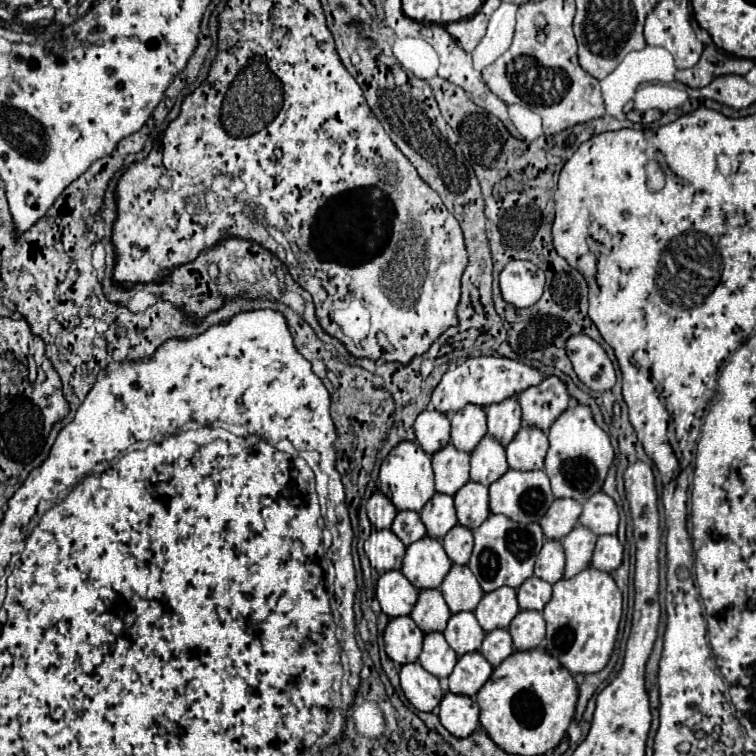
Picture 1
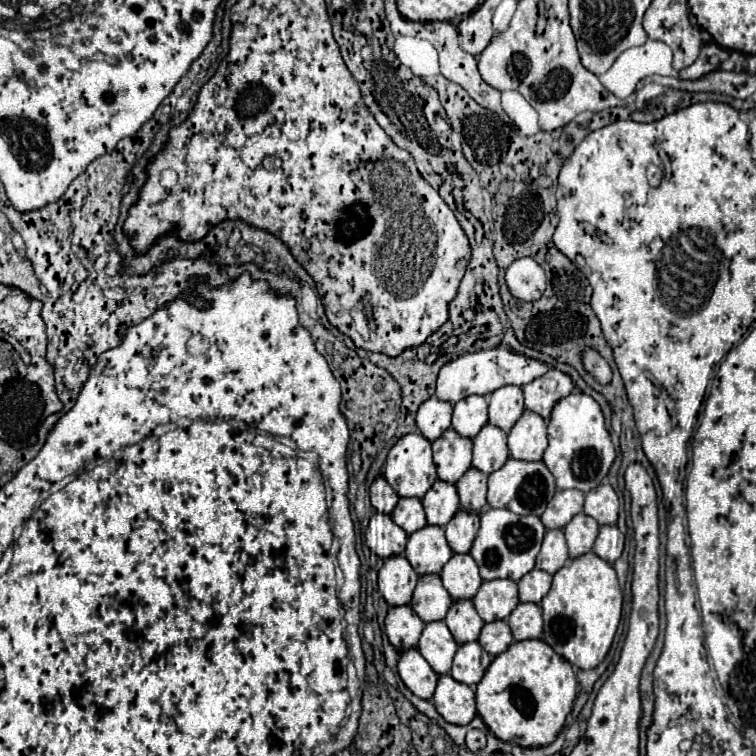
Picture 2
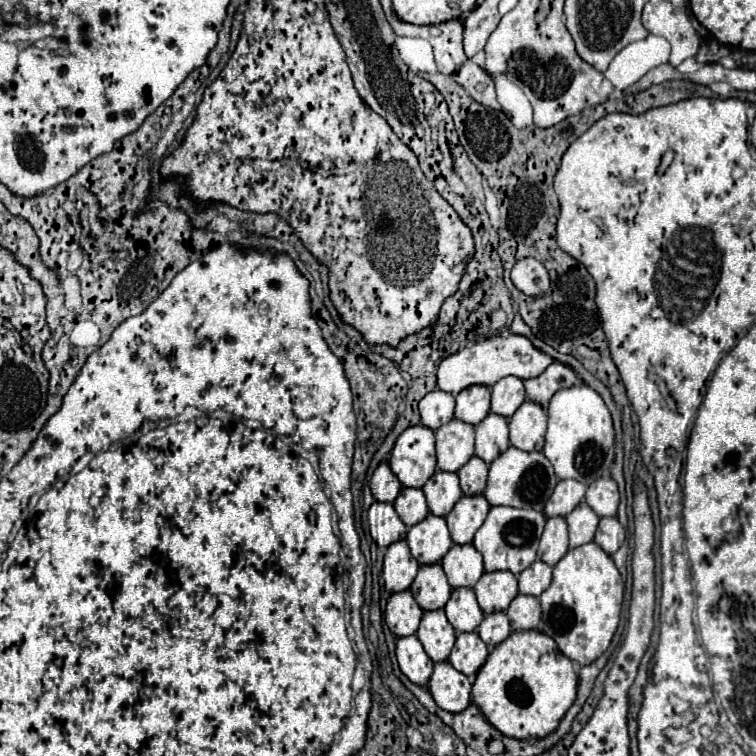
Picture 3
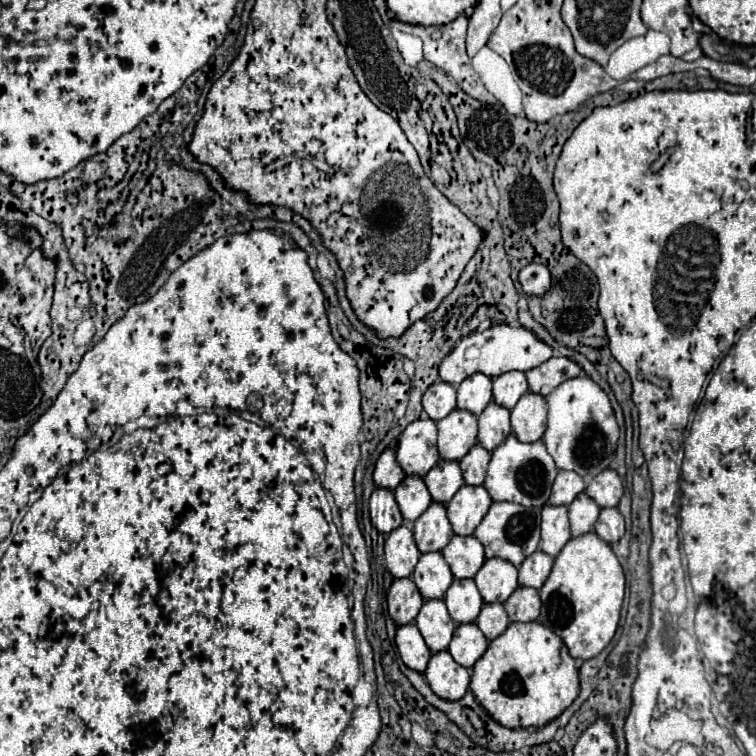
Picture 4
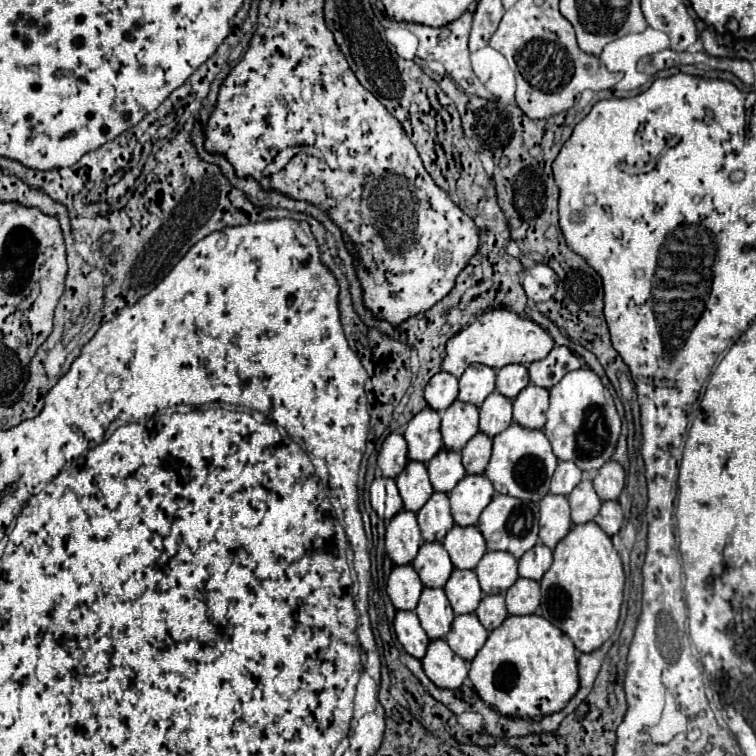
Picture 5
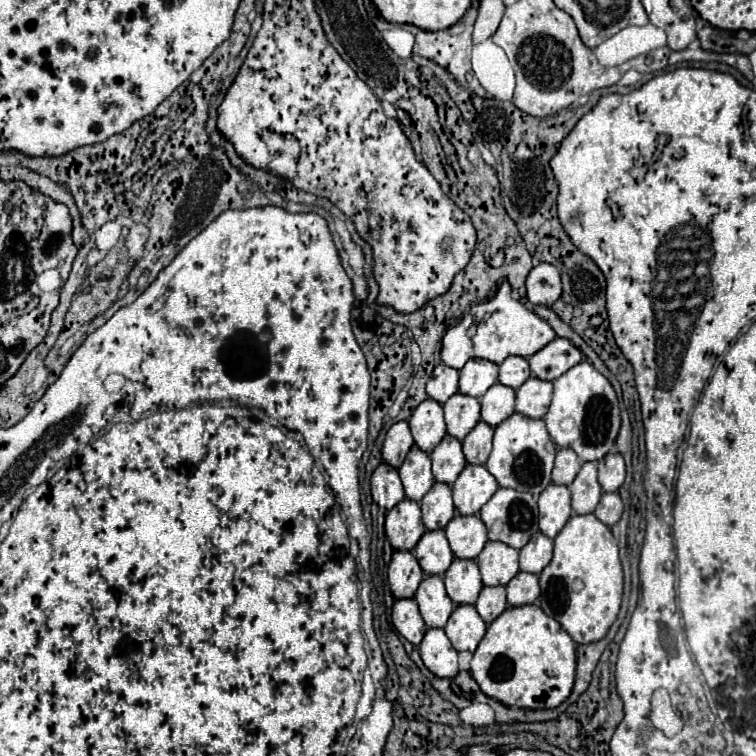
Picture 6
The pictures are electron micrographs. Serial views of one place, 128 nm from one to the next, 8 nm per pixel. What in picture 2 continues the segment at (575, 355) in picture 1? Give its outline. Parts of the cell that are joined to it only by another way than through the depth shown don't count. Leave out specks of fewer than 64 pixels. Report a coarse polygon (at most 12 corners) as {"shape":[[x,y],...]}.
{"shape":[[596,350],[584,352],[584,368],[602,384],[612,380],[608,362]]}

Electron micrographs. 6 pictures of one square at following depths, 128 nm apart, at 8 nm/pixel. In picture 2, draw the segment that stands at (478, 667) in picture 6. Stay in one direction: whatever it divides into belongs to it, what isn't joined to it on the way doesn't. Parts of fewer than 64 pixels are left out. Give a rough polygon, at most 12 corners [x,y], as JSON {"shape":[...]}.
{"shape":[[544,640],[512,642],[478,682],[476,710],[500,740],[558,736],[574,666]]}

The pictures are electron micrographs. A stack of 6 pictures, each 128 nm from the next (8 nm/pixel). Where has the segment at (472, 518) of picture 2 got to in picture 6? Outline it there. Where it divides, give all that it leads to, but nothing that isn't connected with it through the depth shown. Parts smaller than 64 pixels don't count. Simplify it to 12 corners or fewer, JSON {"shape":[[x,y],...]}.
{"shape":[[466,464],[452,484],[460,514],[478,514],[500,486],[486,466]]}

